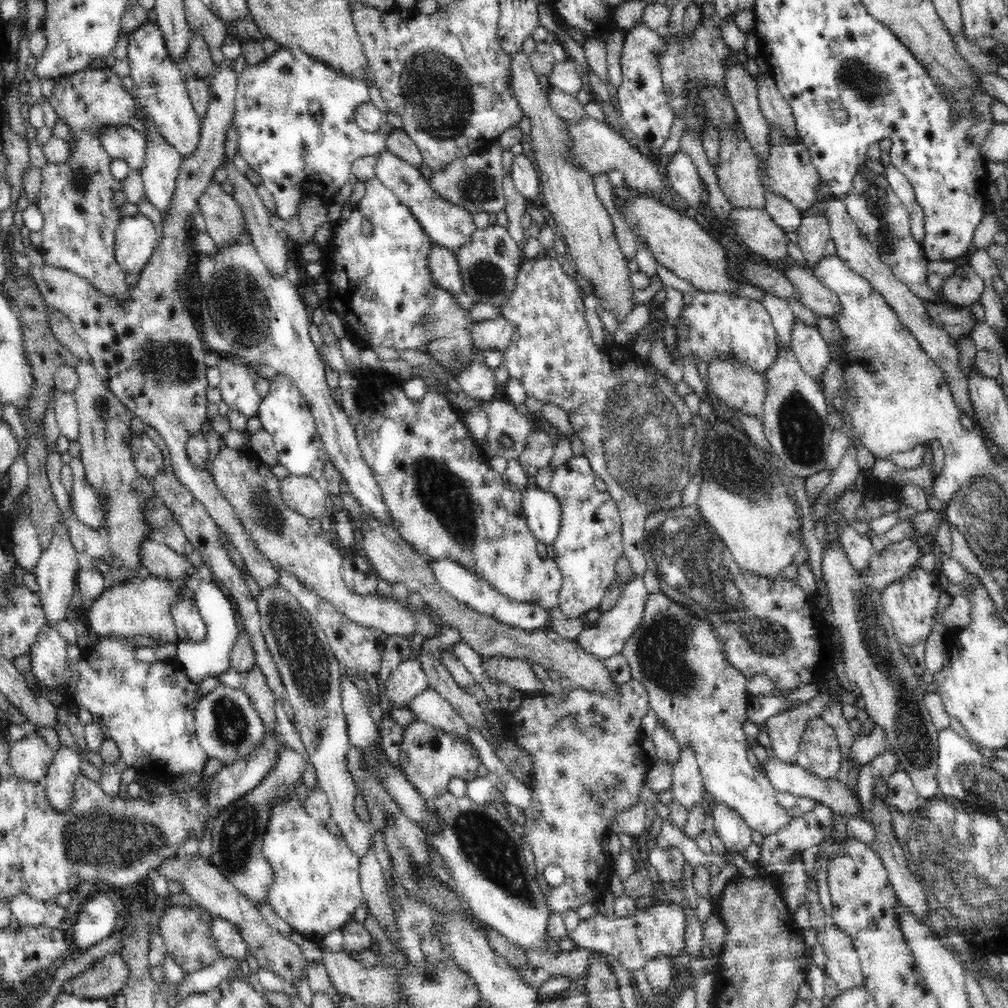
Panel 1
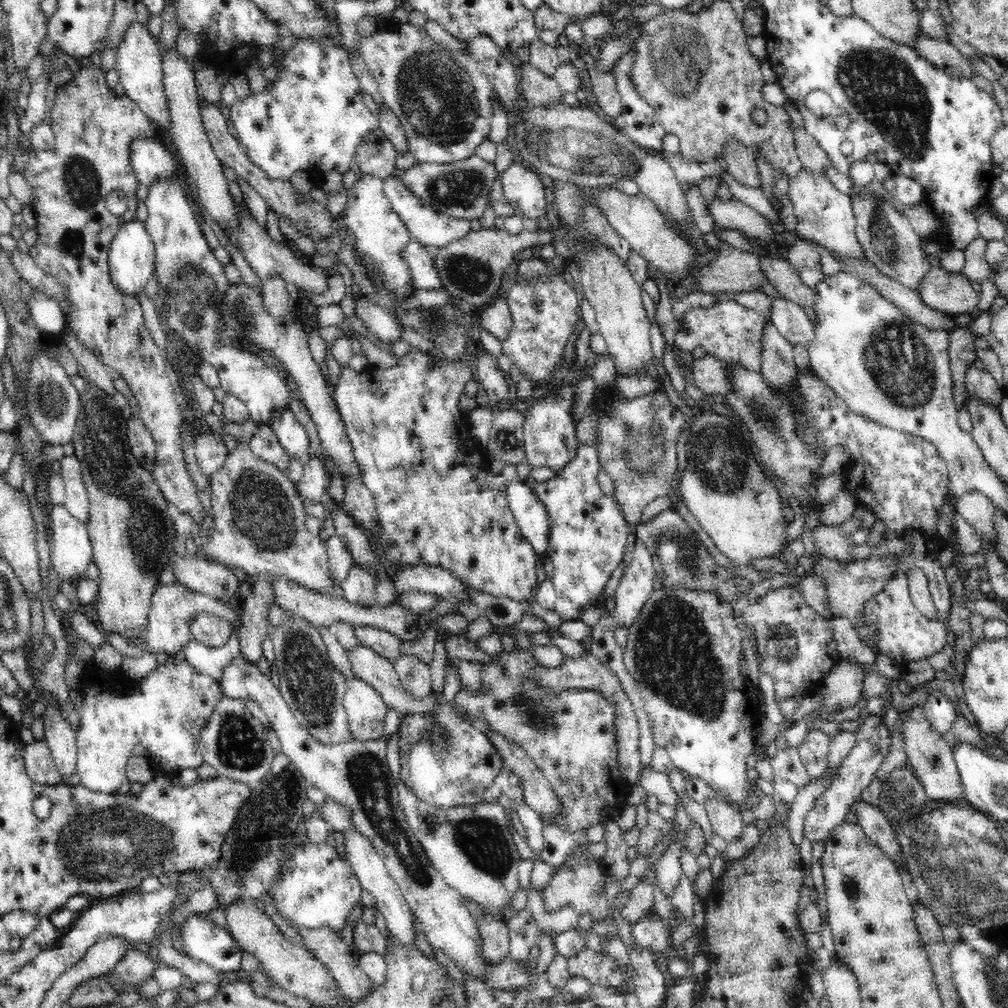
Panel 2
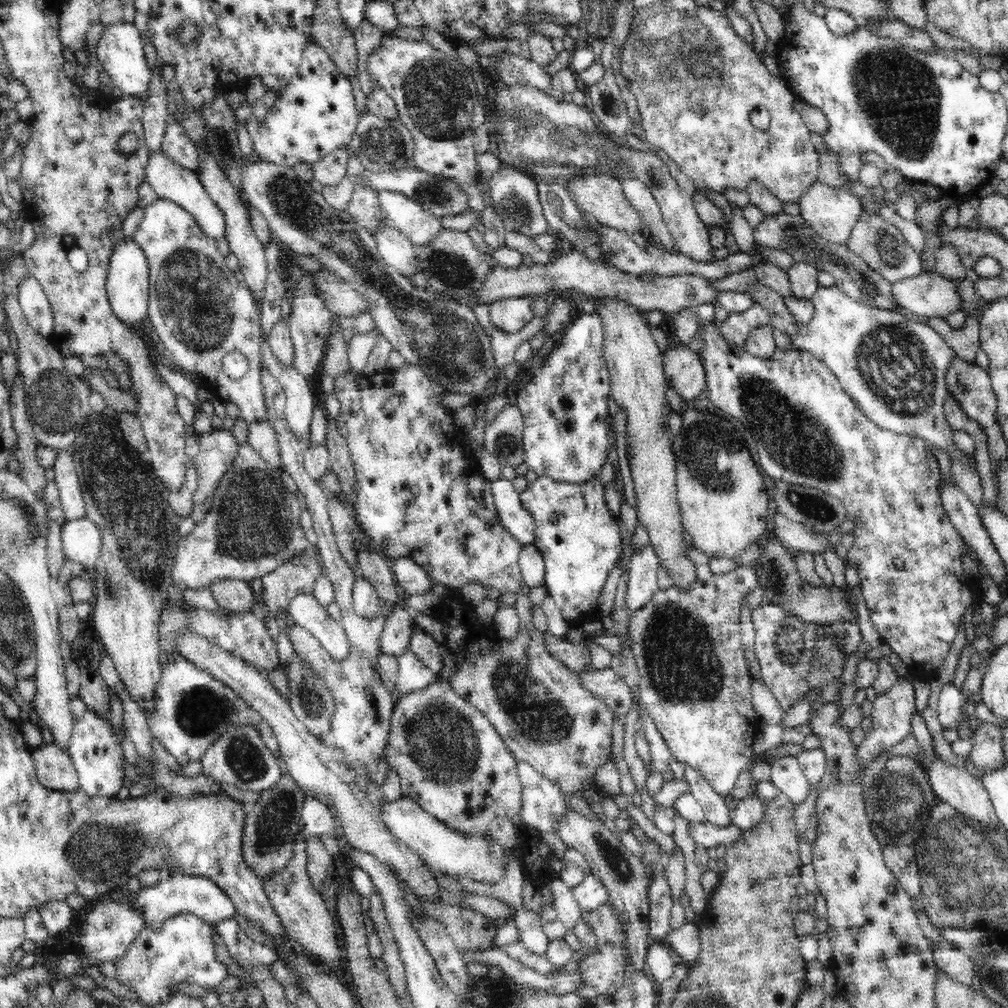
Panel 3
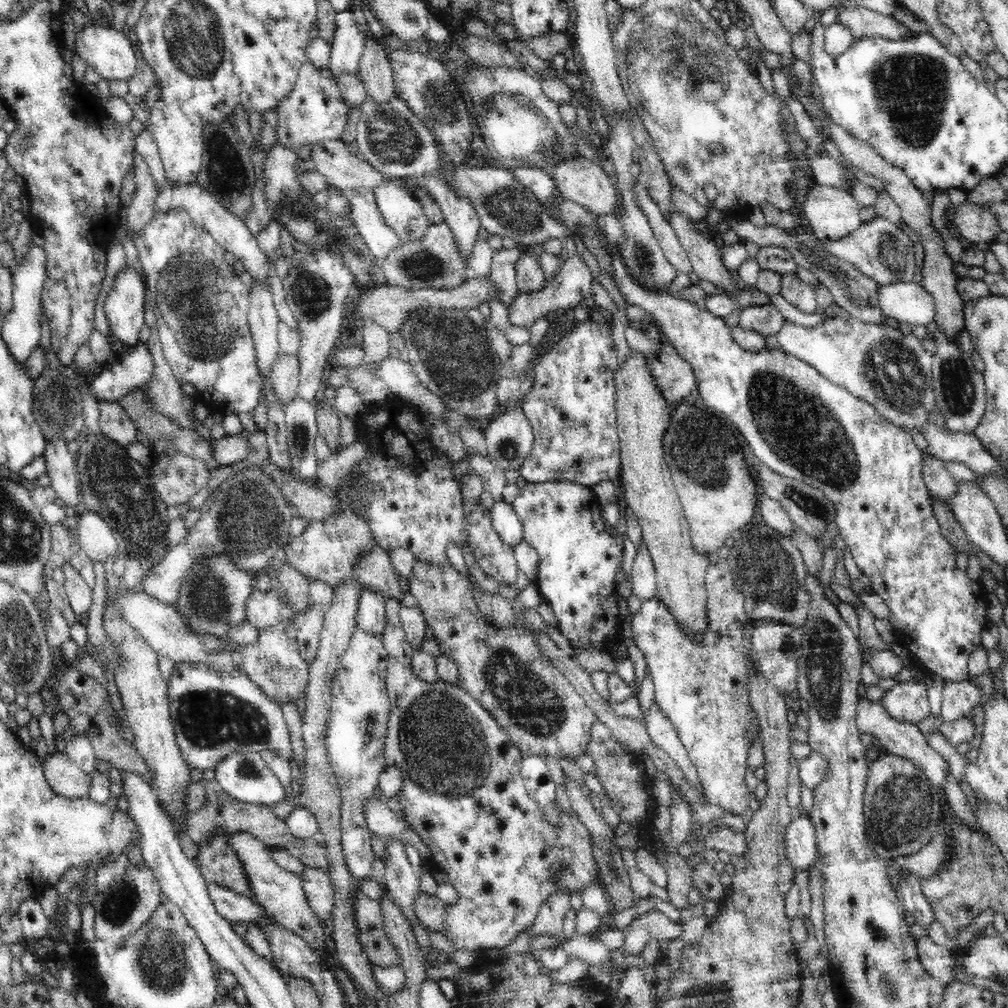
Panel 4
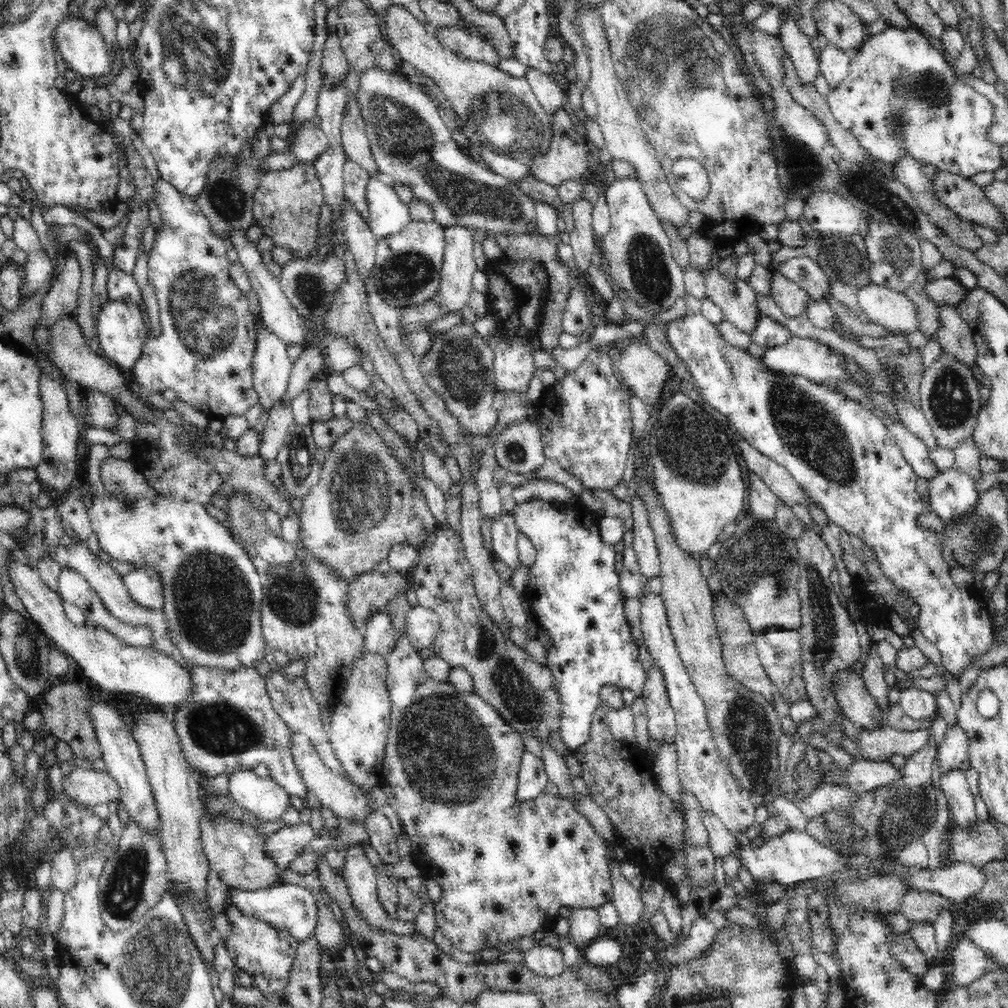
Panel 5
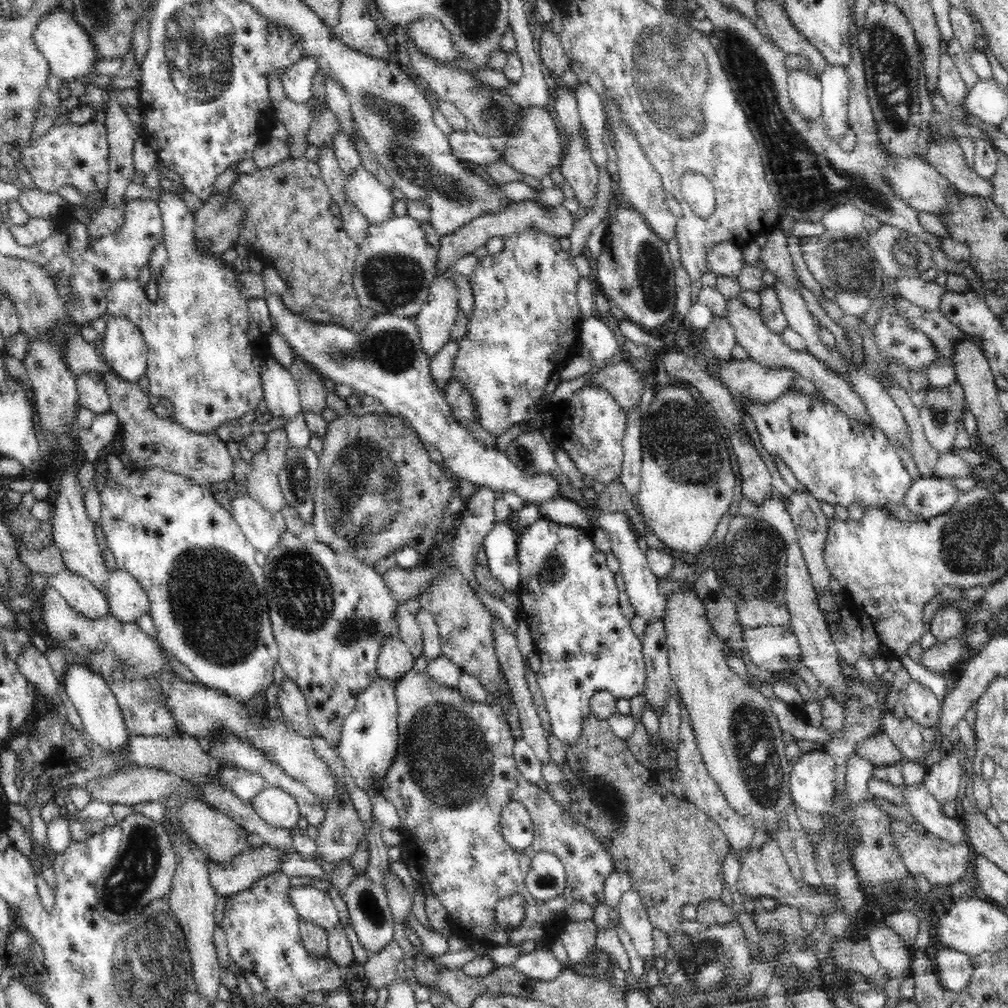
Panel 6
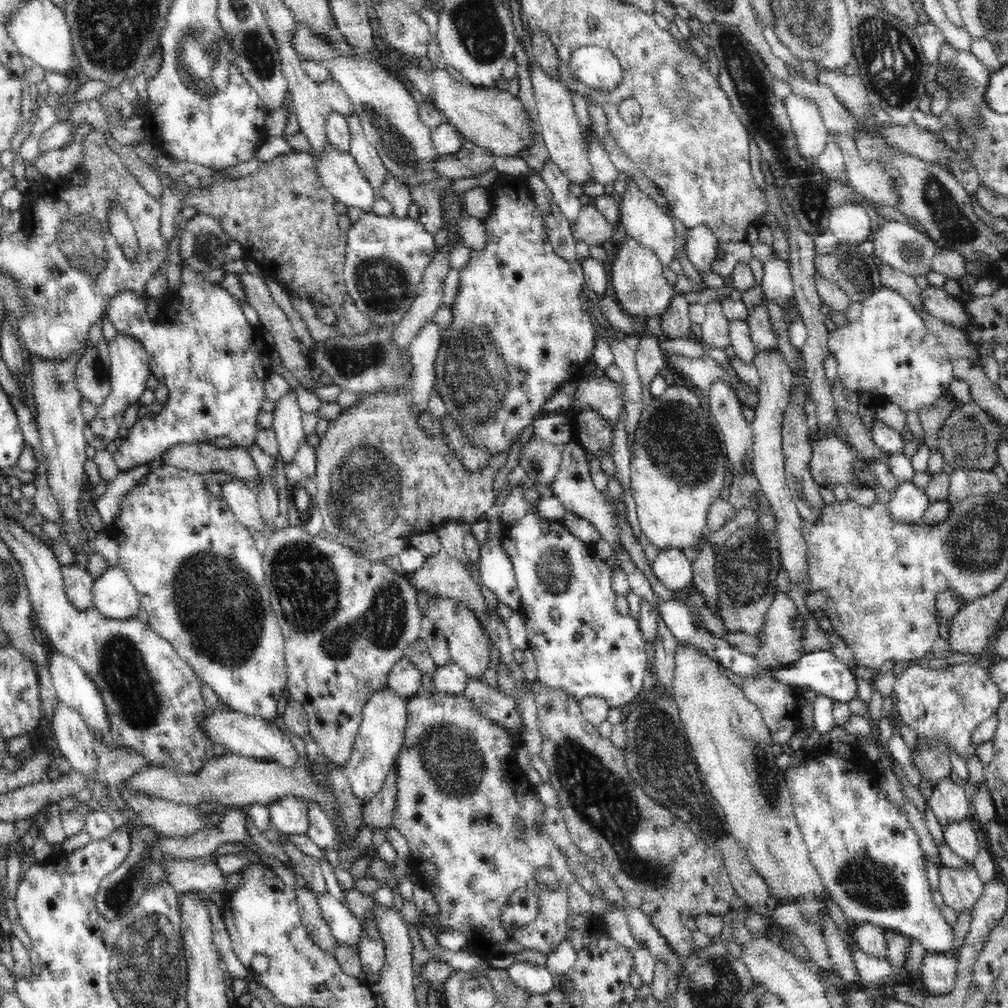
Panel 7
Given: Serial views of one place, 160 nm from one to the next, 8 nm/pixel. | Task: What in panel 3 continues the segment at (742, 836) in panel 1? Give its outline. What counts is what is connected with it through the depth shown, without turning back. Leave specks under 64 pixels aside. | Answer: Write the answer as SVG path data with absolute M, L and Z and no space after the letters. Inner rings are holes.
M686 763L683 764L685 766L684 780L686 780L686 784L690 785L690 793L702 807L706 820L720 828L732 825L732 817L730 817L730 811L726 807L724 798L712 788L712 785L695 768Z

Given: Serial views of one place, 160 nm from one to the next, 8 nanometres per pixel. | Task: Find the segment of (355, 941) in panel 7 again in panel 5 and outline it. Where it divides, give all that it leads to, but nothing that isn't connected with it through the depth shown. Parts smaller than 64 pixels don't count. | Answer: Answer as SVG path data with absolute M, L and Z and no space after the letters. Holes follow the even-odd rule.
M296 884L277 885L257 892L242 891L233 887L231 889L230 896L226 898L226 905L224 905L225 911L232 904L238 906L244 914L255 915L256 918L263 919L264 922L270 923L272 926L279 926L282 930L287 930L298 943L313 936L319 916L319 894L317 892L300 888Z

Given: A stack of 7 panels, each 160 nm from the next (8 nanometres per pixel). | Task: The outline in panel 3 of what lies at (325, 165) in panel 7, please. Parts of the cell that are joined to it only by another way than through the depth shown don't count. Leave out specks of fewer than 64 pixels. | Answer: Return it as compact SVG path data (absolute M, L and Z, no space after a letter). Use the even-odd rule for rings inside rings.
M382 190L379 192L379 200L385 217L413 245L426 246L445 229L441 217L429 214L418 202L398 192Z

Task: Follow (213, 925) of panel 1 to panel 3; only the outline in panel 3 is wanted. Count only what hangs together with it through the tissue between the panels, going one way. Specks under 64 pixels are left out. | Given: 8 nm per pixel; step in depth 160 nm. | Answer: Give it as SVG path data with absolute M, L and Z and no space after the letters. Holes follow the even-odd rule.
M174 914L160 926L142 928L122 958L114 960L118 982L132 988L144 1004L162 1004L176 990L170 986L178 980L190 980L198 986L218 986L229 975L228 966L216 958L212 925L195 914Z

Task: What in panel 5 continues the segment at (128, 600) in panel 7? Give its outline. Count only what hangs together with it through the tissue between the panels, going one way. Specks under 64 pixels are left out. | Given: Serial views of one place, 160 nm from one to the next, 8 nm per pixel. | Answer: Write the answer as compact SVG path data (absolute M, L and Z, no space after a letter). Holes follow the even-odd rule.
M152 567L134 569L126 576L122 576L124 585L128 587L128 593L134 601L142 607L151 610L163 610L165 600L162 594L162 581L160 573Z

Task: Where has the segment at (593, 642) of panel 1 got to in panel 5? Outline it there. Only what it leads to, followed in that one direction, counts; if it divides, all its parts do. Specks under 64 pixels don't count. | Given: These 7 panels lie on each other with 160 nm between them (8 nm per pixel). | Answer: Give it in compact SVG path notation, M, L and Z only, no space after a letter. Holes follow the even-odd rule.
M637 493L631 501L633 514L633 549L637 556L639 573L645 581L659 576L661 562L658 547L649 520L646 505L639 499Z

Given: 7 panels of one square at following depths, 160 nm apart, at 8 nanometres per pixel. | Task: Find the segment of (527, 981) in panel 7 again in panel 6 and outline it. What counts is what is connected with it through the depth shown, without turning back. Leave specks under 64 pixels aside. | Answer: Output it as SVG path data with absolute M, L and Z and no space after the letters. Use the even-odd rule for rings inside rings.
M550 948L521 953L513 965L520 973L544 982L554 980L564 969Z

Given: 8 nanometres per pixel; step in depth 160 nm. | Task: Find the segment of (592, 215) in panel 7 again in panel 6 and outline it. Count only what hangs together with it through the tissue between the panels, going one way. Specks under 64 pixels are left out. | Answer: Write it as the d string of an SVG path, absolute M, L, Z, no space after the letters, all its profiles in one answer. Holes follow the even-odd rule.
M533 201L512 202L504 211L497 214L486 214L468 224L462 225L456 232L444 235L440 240L440 248L437 256L437 274L445 275L452 270L459 256L472 254L474 250L485 246L492 236L504 238L505 235L516 234L517 231L528 230L535 227L535 230L542 230L544 234L556 237L568 237L574 228L574 214L566 210L564 206L552 207L550 210Z

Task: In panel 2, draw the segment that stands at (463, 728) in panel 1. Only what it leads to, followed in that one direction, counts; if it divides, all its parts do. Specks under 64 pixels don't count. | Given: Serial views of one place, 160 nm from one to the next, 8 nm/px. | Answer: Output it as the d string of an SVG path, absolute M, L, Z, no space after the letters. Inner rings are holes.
M362 645L347 652L347 655L356 677L373 687L387 706L398 714L404 716L433 711L433 707L436 706L436 694L430 694L427 699L420 700L408 694L400 683L392 662L382 659L372 649Z

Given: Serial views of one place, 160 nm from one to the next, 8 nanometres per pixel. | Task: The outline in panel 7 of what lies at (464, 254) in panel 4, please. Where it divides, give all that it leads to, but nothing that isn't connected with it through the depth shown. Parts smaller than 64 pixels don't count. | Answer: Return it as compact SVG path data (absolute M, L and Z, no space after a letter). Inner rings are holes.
M430 319L414 337L410 346L412 363L412 399L419 412L428 410L430 392L435 388L436 356L440 350L440 338L443 330Z

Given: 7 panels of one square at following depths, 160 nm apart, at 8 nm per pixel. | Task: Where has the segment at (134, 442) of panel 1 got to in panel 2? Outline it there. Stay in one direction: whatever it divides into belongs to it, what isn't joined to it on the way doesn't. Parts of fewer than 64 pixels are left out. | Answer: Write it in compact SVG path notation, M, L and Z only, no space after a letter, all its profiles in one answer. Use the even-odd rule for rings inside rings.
M134 416L126 418L126 424L131 455L140 466L151 471L156 458L156 443L152 433L149 433L145 424Z

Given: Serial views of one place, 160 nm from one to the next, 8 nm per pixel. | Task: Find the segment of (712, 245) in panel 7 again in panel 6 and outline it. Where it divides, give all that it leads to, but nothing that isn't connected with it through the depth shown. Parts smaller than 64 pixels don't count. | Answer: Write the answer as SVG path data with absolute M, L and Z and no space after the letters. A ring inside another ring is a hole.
M686 172L679 183L682 197L696 215L704 219L712 215L716 204L715 189L706 176ZM720 242L706 250L708 271L737 279L744 269L742 249L732 242Z

